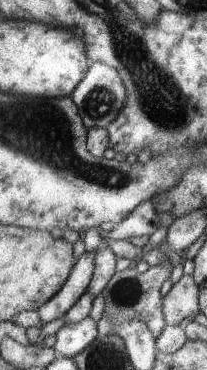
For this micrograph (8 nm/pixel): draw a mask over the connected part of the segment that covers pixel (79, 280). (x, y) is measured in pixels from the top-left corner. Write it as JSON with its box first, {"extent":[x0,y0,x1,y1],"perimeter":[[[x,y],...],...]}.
{"extent":[38,248,99,326],"perimeter":[[[99,248],[85,251],[77,260],[73,273],[69,276],[69,281],[65,282],[65,286],[51,300],[41,306],[38,312],[41,320],[43,320],[43,326],[63,314],[65,316],[88,292],[94,276],[97,254],[99,254]]]}

